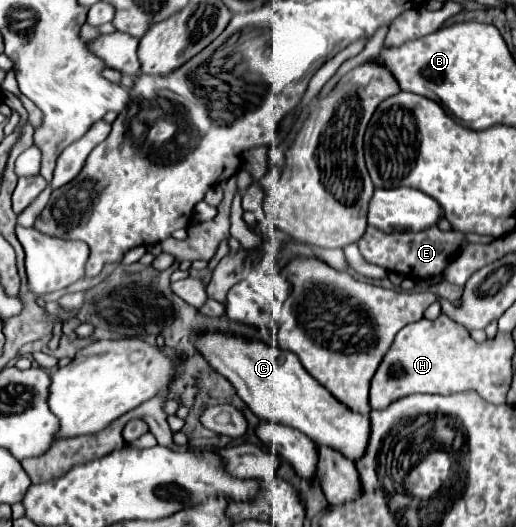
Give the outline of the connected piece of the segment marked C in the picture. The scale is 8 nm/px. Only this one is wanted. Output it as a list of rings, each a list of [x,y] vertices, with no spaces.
[[[201,334],[193,338],[195,346],[207,358],[211,368],[223,374],[237,390],[239,398],[261,420],[279,422],[307,434],[317,446],[341,452],[351,462],[359,462],[371,436],[371,420],[349,410],[325,386],[315,382],[293,352],[279,350],[265,342],[247,342],[229,334]]]

